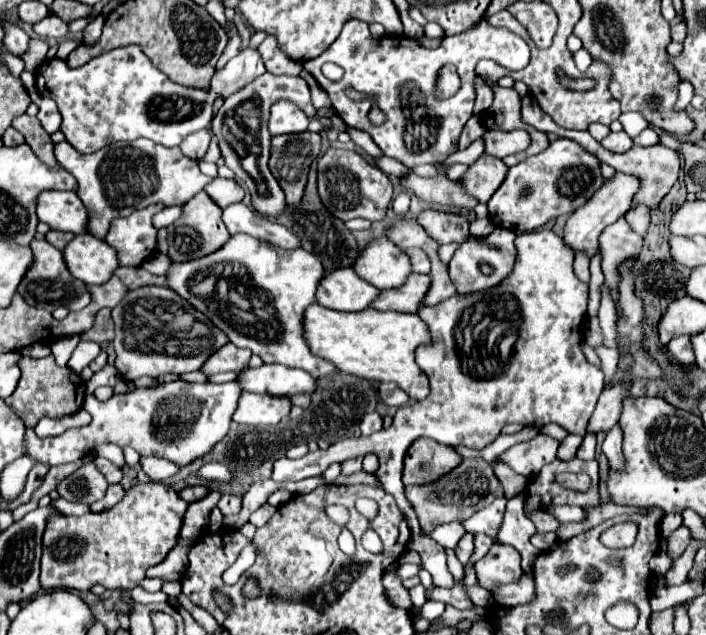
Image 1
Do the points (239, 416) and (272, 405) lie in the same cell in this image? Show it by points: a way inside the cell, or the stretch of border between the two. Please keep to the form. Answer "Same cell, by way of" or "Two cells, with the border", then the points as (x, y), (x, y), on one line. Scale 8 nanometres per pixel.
Same cell, by way of (258, 416)

